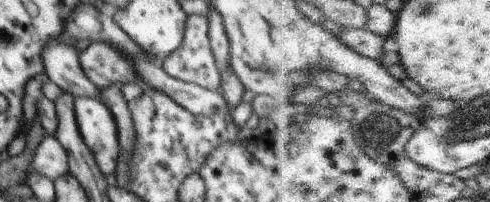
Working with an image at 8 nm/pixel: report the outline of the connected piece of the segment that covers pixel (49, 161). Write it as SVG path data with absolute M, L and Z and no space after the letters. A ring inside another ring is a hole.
M46 134L33 157L33 162L31 163L28 174L31 171L37 171L43 173L47 178L50 178L54 182L57 178L65 176L68 173L68 170L69 165L67 151L54 136Z

